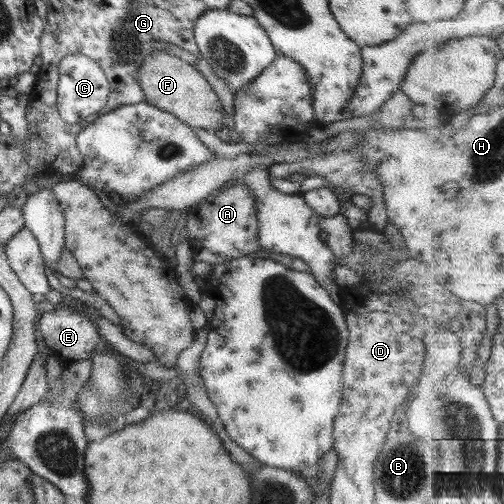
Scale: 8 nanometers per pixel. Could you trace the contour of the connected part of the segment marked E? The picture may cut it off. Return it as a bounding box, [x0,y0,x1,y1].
[37,307,101,364]

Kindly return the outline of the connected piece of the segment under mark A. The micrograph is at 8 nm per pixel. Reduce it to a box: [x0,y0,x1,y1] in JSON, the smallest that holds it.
[183,181,260,260]

